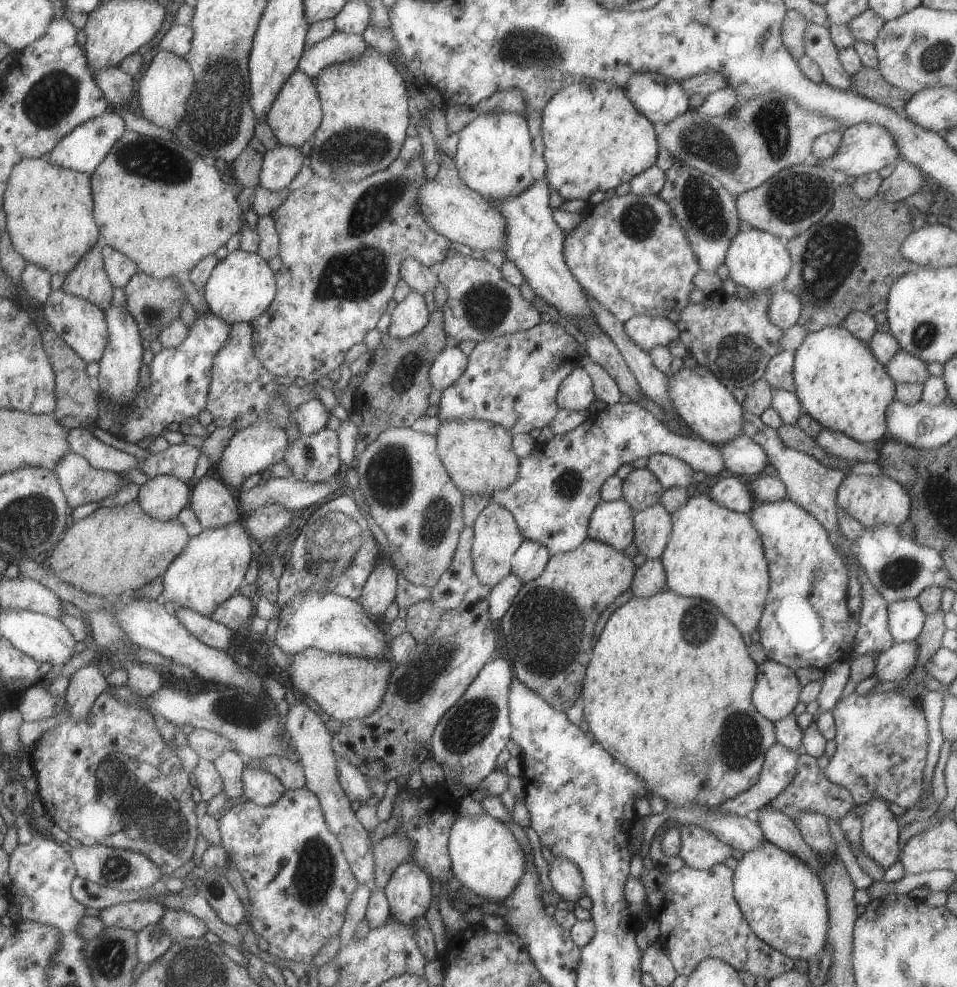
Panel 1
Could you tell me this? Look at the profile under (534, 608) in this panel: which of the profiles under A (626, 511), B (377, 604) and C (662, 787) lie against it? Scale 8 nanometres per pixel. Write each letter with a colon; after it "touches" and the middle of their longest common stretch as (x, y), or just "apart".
A: touches (604, 543)
B: apart
C: touches (584, 671)

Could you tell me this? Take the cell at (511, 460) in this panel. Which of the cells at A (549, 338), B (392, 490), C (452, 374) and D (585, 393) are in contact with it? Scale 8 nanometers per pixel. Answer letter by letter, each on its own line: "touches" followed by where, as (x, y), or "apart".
A: touches (480, 420)
B: touches (444, 467)
C: apart
D: apart

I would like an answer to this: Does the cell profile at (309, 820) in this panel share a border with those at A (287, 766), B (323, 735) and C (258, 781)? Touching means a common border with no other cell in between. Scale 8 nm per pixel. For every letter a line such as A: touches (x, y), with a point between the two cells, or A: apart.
A: touches (296, 788)
B: touches (332, 833)
C: touches (266, 805)

